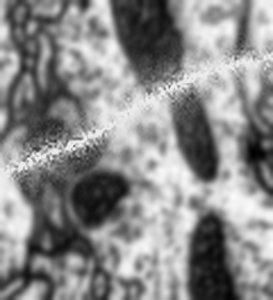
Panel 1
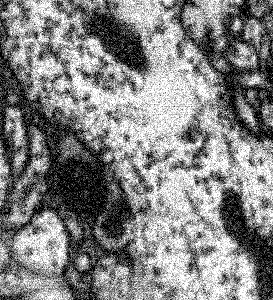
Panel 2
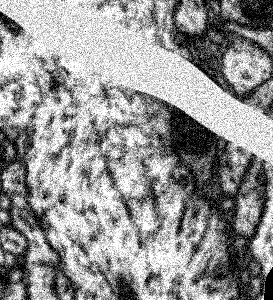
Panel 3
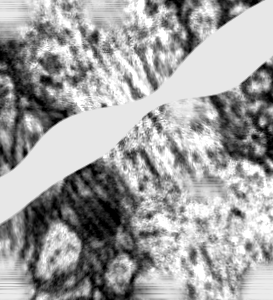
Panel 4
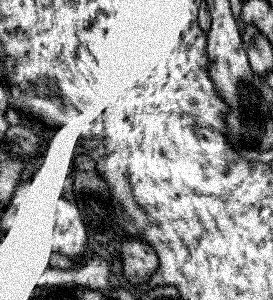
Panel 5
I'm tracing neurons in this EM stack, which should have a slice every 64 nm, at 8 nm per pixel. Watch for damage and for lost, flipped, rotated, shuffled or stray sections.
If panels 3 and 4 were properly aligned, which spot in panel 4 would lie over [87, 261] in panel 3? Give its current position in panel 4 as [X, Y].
[158, 28]

